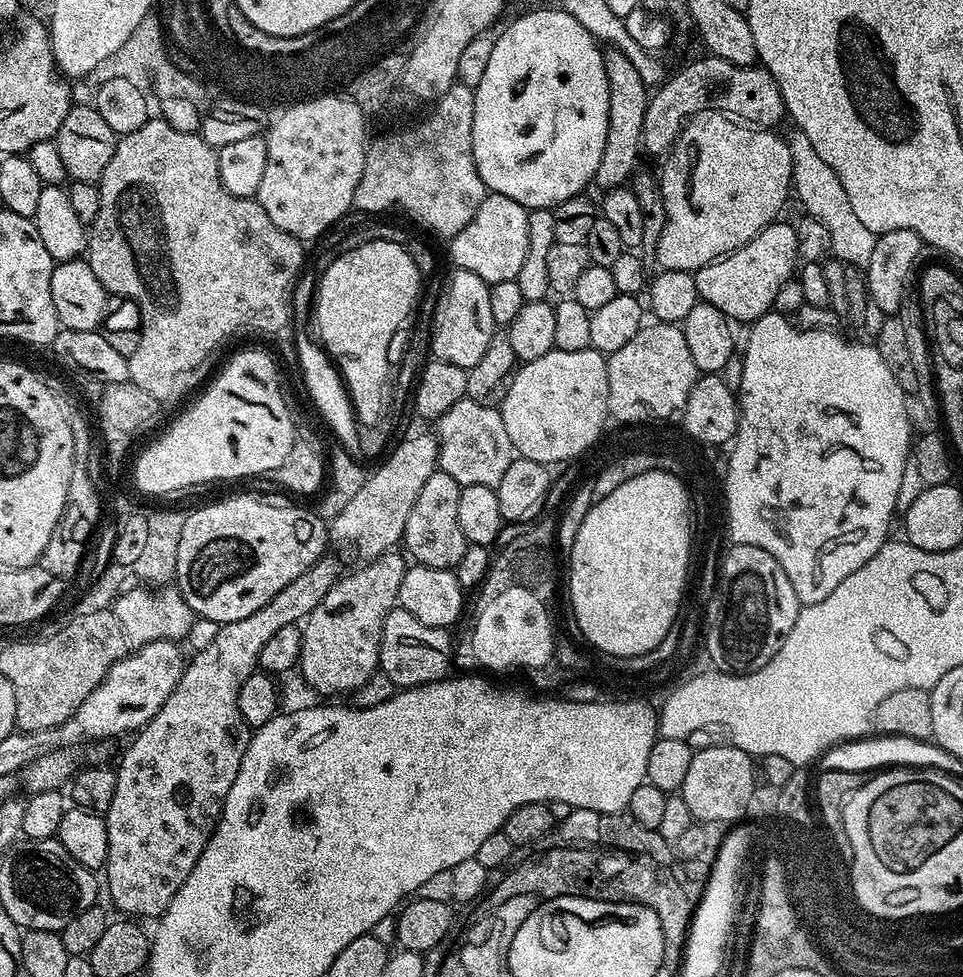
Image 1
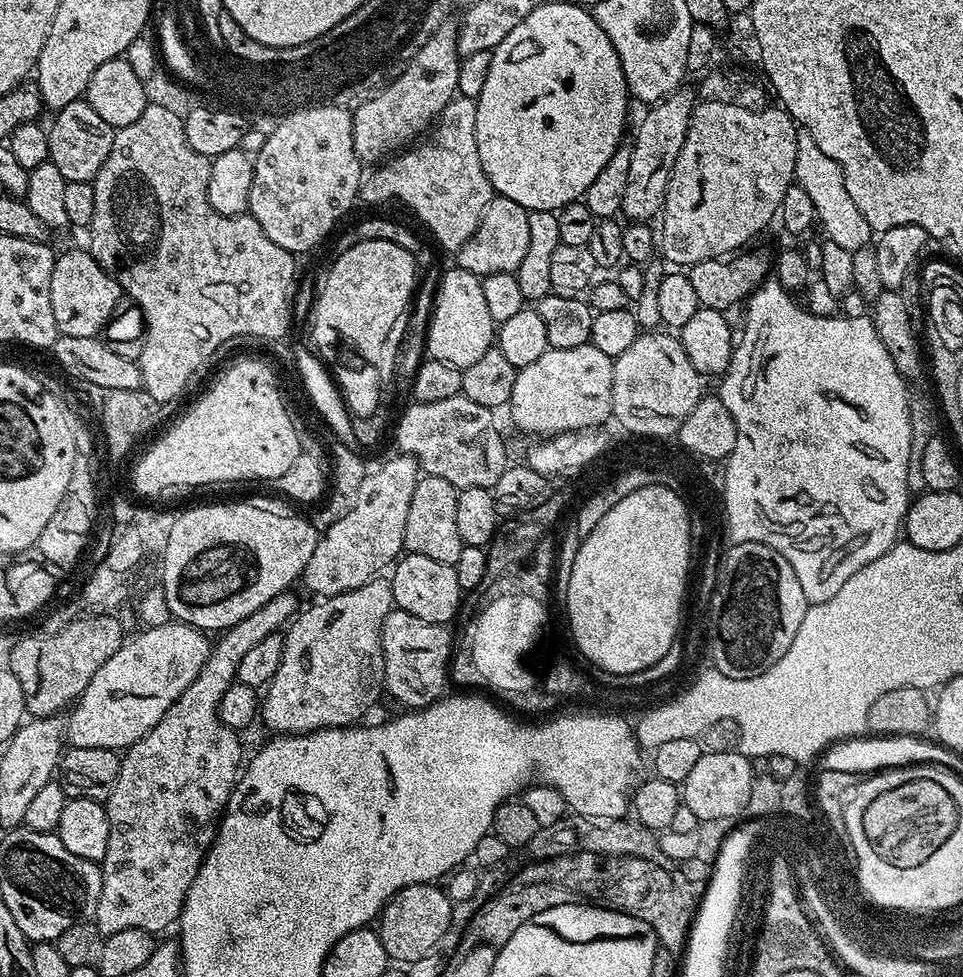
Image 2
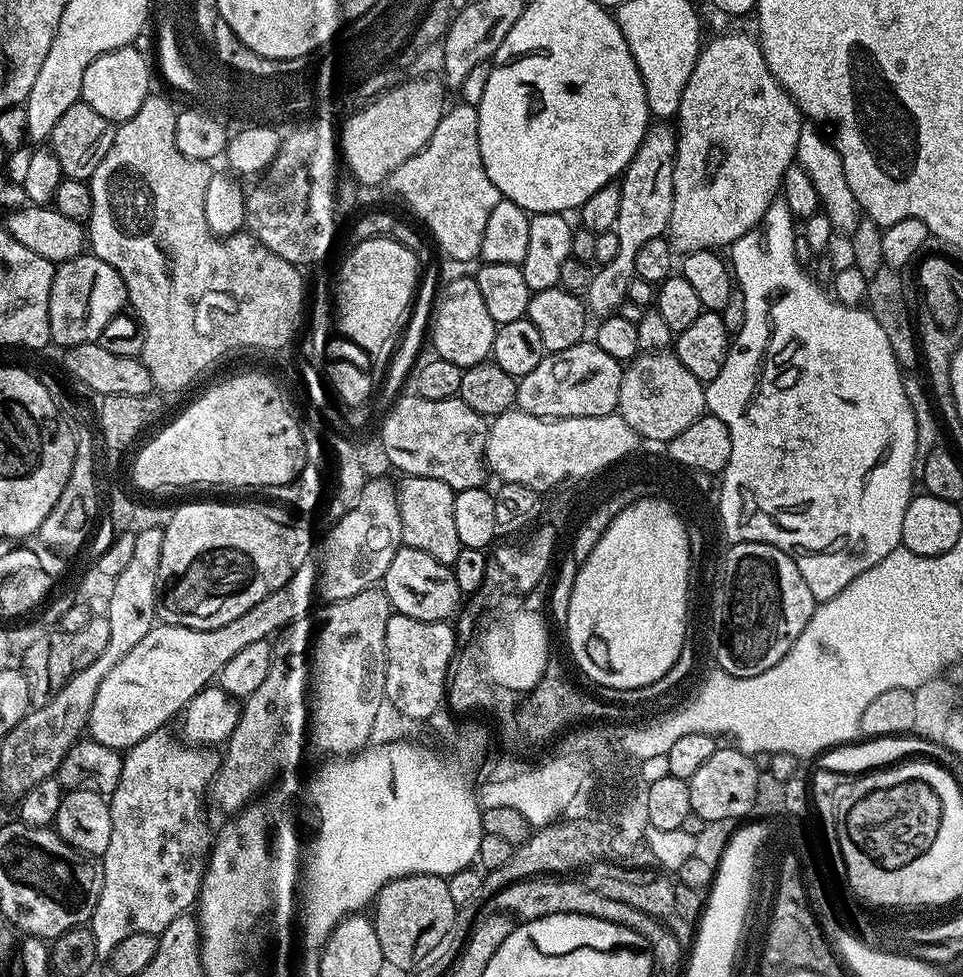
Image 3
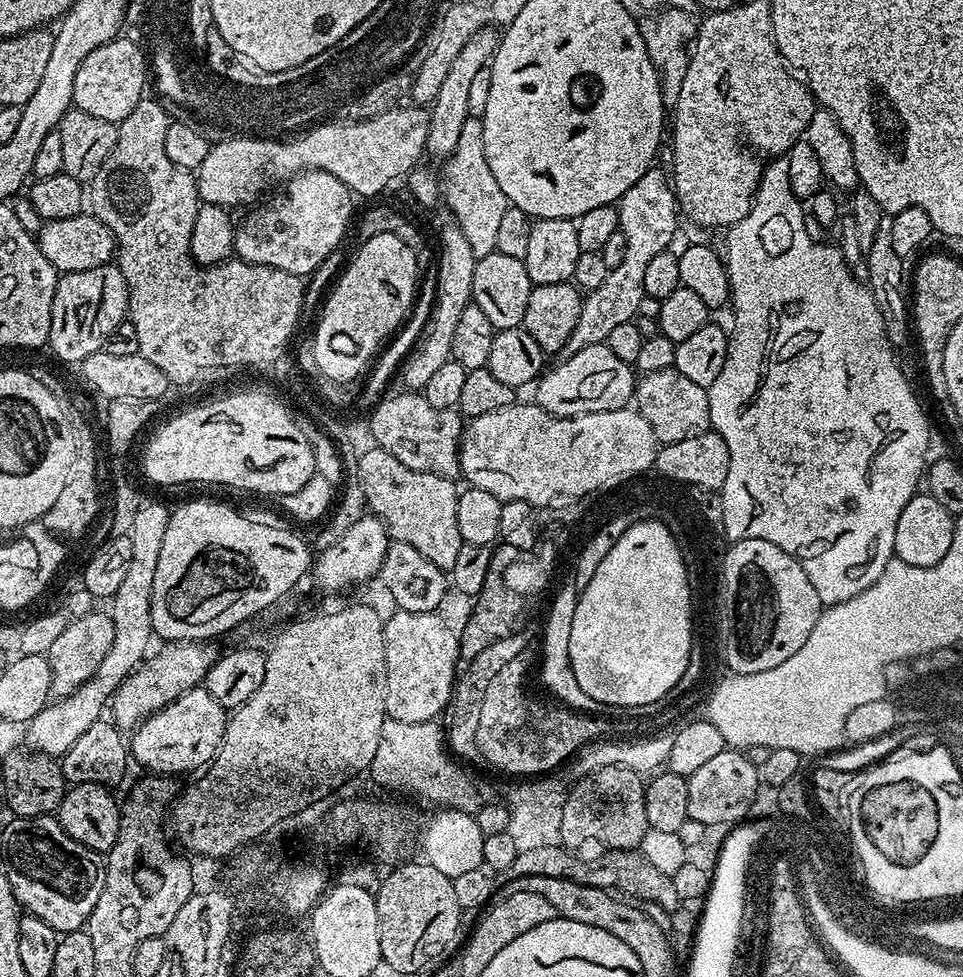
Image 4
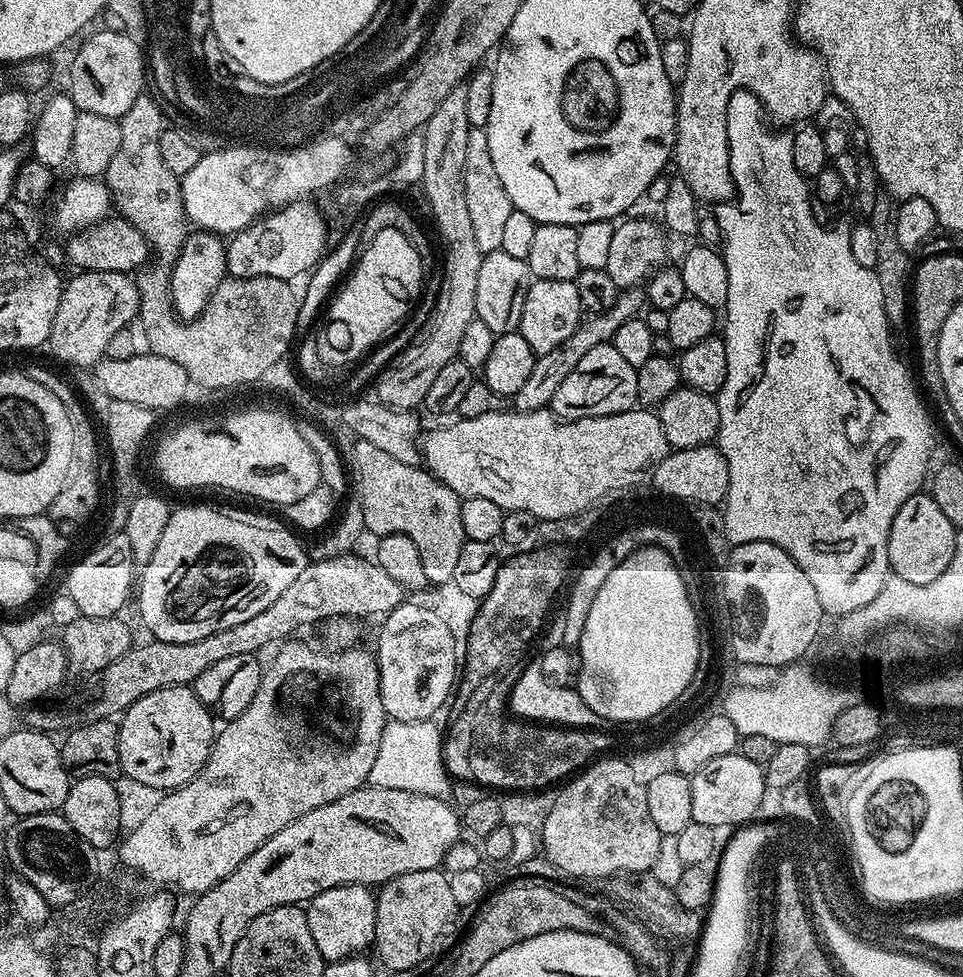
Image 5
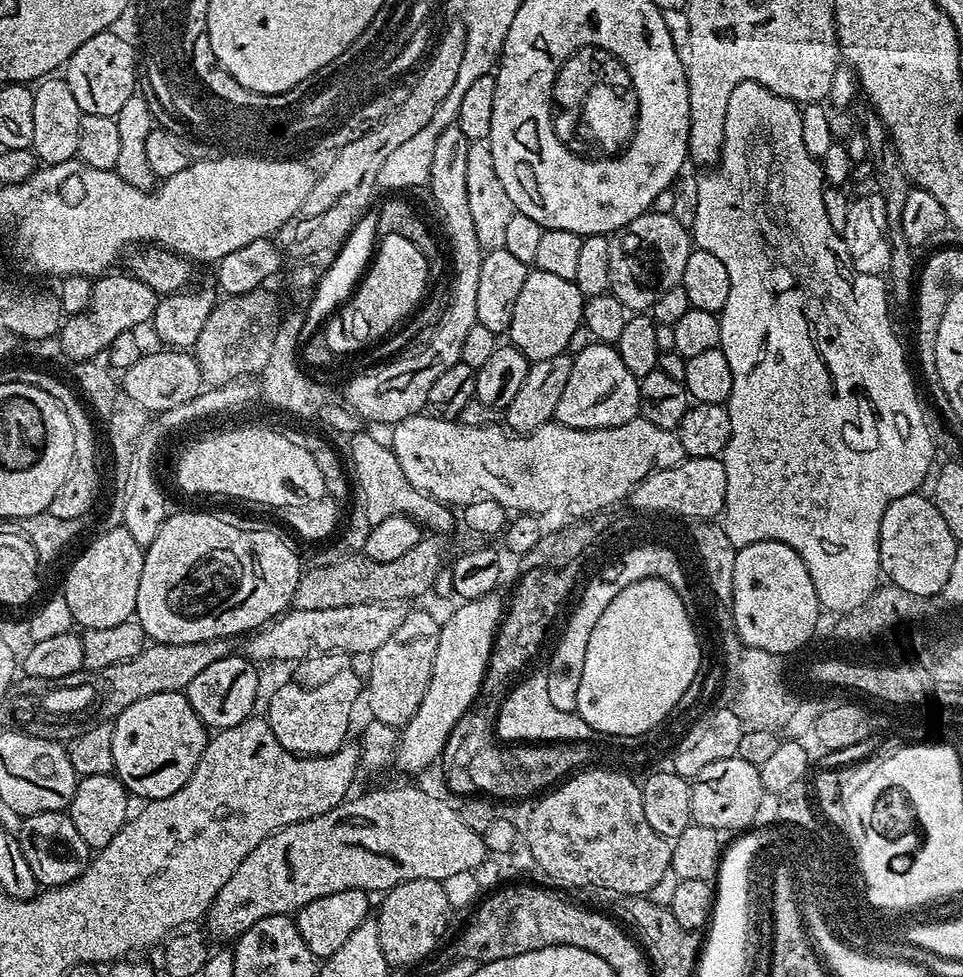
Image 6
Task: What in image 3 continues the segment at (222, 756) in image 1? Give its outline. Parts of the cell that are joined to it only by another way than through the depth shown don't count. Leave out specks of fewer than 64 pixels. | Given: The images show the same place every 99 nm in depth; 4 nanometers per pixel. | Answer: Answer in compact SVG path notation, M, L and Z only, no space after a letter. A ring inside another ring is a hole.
M161 730L155 732L154 734L150 734L146 738L142 738L142 742L138 742L133 748L129 748L123 753L124 765L122 766L122 778L118 778L118 786L115 788L115 790L113 790L112 795L108 800L108 805L110 806L110 822L112 823L112 833L110 834L110 846L106 846L106 850L104 851L102 857L102 871L104 873L104 877L102 878L102 894L98 894L98 906L94 910L94 914L92 915L92 919L90 921L90 927L92 933L94 934L94 946L96 947L97 957L111 957L112 951L116 946L118 946L118 942L122 942L122 938L130 938L130 934L150 934L151 936L156 936L157 934L164 932L166 930L166 926L170 926L170 922L174 922L174 918L185 915L185 913L191 909L188 907L190 907L191 904L193 907L193 905L197 903L198 897L200 895L200 887L204 881L204 870L208 867L208 857L212 851L212 845L214 843L213 833L208 833L208 816L206 813L204 813L204 800L206 804L206 797L209 795L212 781L216 779L216 772L218 769L220 769L220 761L222 756L215 747L193 746L191 743L181 742L179 739L177 740L178 741L176 741L175 738L172 737L170 733L168 733L168 730Z

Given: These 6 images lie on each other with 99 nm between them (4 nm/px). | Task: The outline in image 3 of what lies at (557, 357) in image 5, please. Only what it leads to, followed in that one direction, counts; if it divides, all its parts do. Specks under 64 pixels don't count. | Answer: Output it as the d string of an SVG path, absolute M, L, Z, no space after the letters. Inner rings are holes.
M656 122L649 127L644 136L642 146L634 154L634 158L628 163L622 179L619 181L620 193L622 194L622 206L618 206L618 218L614 231L618 234L618 254L610 262L597 267L592 281L588 284L588 296L586 295L586 307L593 317L603 318L613 315L620 305L628 299L628 287L632 280L637 279L634 270L634 258L638 258L638 250L646 246L654 238L664 236L668 231L670 222L670 210L674 206L674 162L676 161L676 138L677 133L667 128L664 122Z

